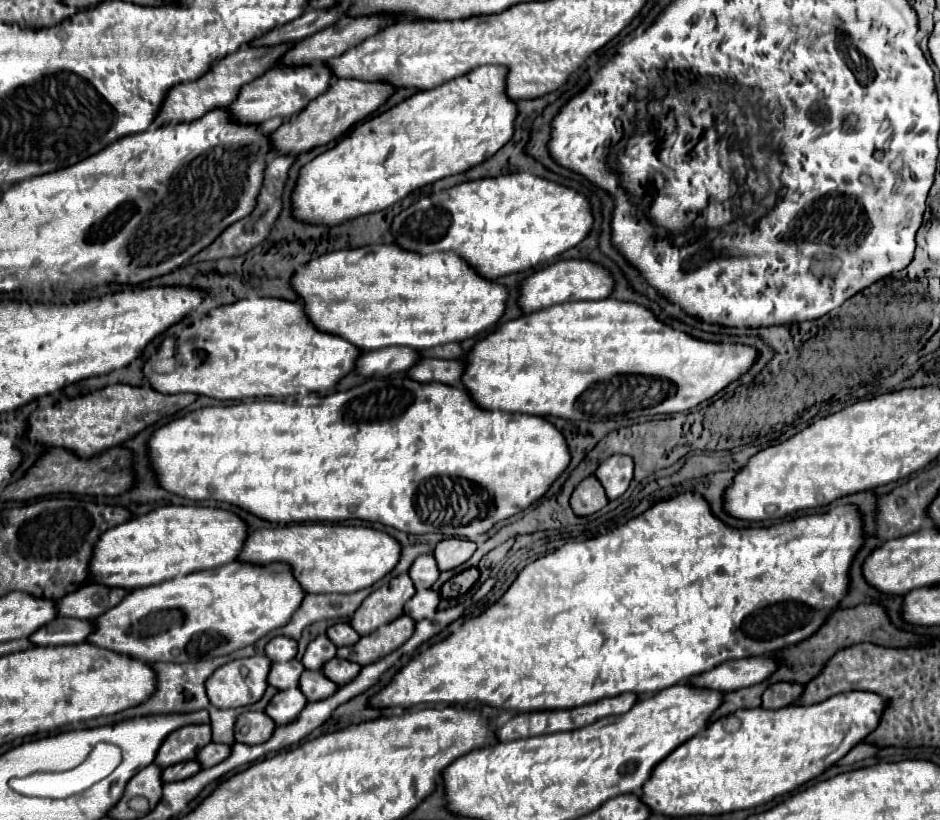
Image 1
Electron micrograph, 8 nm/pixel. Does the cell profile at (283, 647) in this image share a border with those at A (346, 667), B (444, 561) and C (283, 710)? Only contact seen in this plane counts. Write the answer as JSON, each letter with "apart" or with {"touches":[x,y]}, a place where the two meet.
{"A":"apart","B":"apart","C":"apart"}

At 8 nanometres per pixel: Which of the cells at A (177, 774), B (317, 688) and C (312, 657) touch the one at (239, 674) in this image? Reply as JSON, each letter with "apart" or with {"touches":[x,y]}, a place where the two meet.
{"A":"apart","B":"apart","C":"apart"}

